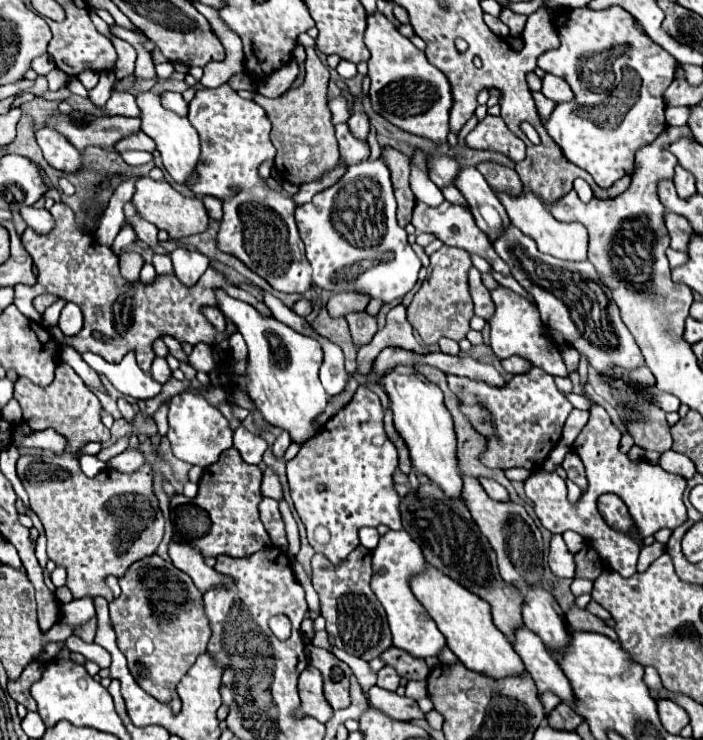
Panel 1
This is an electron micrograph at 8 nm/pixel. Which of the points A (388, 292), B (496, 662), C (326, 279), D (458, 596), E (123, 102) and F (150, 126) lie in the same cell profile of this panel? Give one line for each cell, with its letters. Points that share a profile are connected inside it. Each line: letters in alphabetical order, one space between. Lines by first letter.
A C
B D
E
F

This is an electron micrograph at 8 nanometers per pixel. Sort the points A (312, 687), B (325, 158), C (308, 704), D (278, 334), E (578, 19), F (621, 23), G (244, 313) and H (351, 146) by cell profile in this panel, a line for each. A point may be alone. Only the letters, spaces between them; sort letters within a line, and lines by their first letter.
A C
B
D G
E F
H

